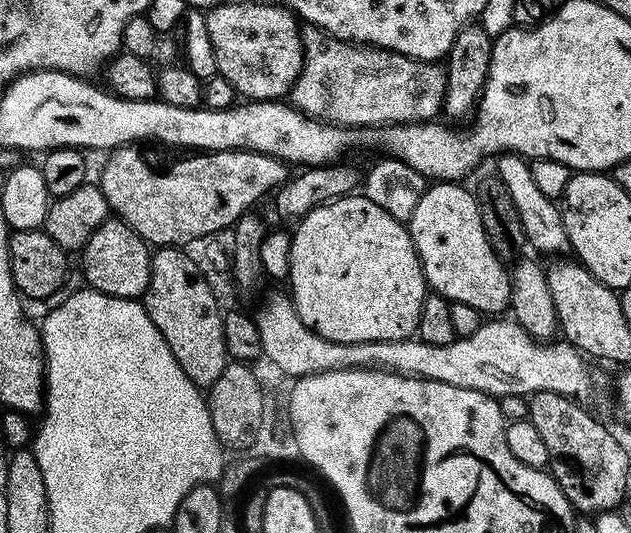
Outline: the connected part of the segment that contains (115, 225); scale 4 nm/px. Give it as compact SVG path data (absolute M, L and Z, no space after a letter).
M106 219L106 222L92 234L80 258L81 266L85 269L85 278L89 281L86 283L101 294L110 294L112 298L137 300L149 287L153 271L150 247L121 219Z

